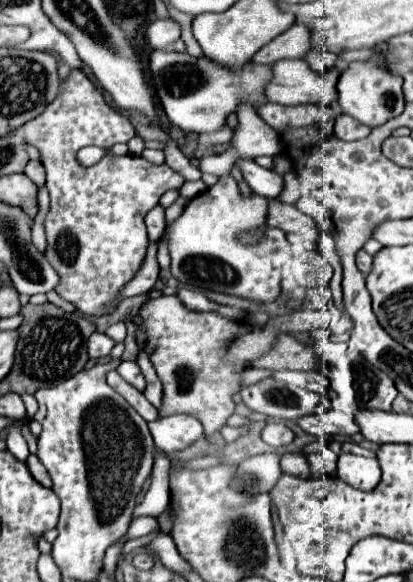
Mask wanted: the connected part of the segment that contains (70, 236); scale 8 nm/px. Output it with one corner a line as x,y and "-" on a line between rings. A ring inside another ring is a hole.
73,70
71,76
63,82
61,94
45,108
45,112
23,126
25,142
39,150
39,160
47,172
47,190
51,196
51,208
45,218
47,232
47,250
45,258
53,264
57,274
61,276
61,288
57,294
67,302
75,304
77,310
85,316
105,316
115,312
115,300
123,286
137,274
145,260
145,252
149,246
145,216
157,206
159,198
173,188
181,188
185,178
173,172
167,164
155,166
141,156
113,156
105,154
97,164
85,168
77,162
75,154
87,144
97,144
103,150
109,150
117,142
129,142
133,136
133,126
127,118
119,116
111,110
101,92
87,80
87,76
79,70

